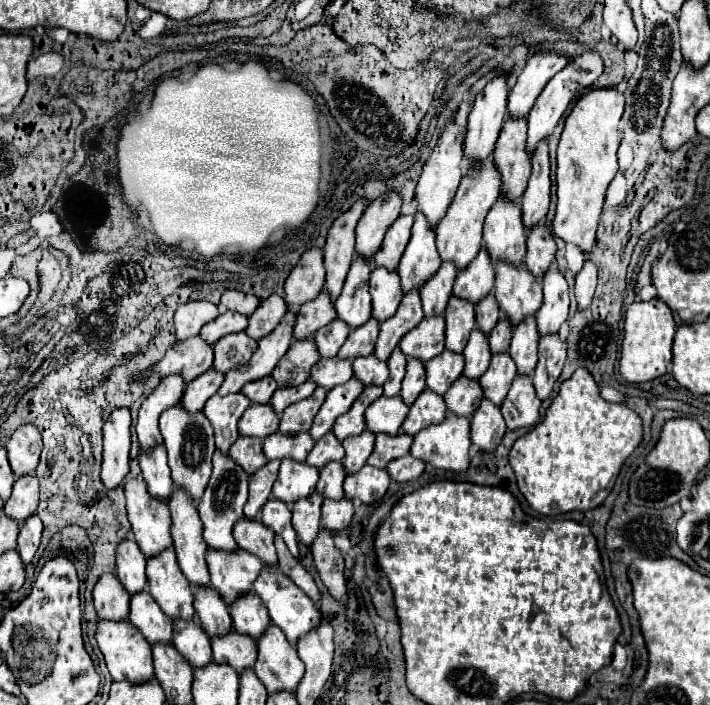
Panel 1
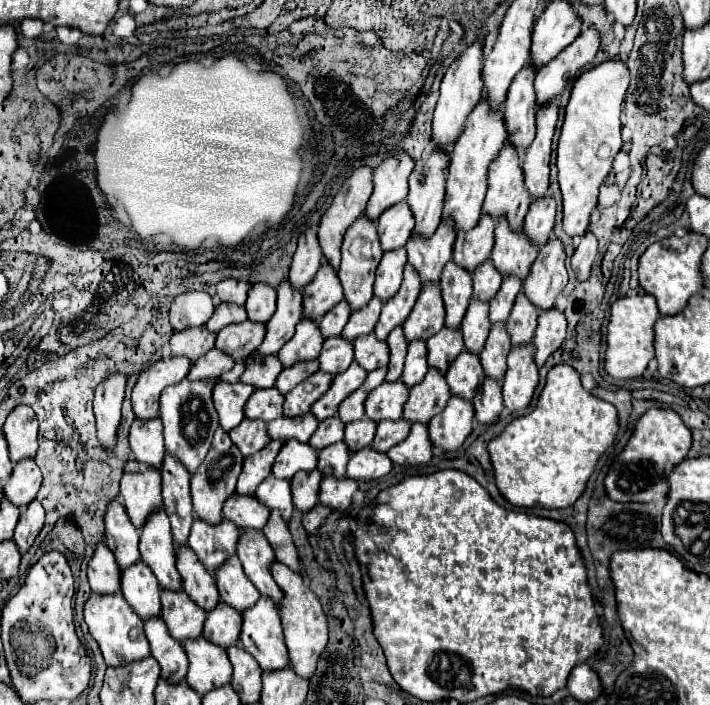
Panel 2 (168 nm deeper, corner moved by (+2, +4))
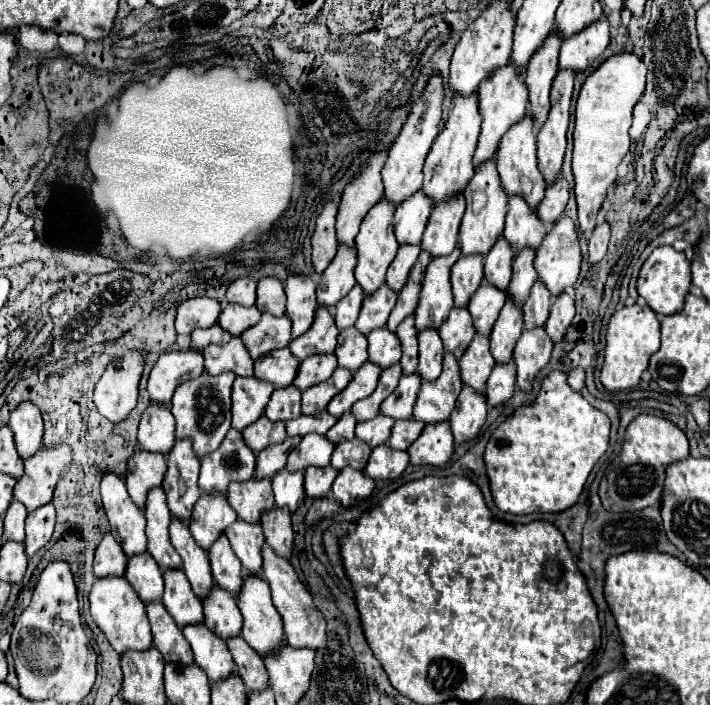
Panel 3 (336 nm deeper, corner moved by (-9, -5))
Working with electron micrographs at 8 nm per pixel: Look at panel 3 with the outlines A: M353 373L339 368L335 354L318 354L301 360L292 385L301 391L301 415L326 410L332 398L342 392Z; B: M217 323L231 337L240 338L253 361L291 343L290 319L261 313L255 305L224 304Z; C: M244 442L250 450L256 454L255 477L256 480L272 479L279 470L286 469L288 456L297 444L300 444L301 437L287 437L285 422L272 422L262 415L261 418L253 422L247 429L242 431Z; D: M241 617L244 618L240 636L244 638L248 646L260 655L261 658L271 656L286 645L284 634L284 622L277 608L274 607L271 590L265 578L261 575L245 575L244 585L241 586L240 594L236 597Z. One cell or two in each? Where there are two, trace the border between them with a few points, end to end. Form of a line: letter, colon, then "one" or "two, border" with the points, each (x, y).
A: two, border (337, 366), (326, 380), (312, 385), (301, 392)
B: two, border (261, 313), (258, 321), (248, 327), (239, 337)
C: two, border (286, 436), (281, 442), (268, 445), (257, 455)
D: one

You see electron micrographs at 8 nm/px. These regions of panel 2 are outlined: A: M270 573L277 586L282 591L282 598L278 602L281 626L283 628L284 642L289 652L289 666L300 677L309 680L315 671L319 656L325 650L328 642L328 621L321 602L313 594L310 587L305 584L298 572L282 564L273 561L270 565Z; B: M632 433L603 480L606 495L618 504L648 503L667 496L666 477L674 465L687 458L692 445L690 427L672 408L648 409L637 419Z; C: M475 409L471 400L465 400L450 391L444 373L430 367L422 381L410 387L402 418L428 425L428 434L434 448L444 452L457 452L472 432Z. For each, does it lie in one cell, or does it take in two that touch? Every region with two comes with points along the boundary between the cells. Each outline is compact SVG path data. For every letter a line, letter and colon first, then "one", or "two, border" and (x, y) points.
A: one
B: one
C: two, border (451, 393), (444, 407), (428, 424)

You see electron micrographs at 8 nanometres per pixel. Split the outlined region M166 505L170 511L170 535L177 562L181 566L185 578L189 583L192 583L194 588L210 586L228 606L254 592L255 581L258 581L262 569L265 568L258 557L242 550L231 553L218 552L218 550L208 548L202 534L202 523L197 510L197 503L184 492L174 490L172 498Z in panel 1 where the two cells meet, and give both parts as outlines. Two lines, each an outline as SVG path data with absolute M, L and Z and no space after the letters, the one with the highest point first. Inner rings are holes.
M174 490L172 498L170 498L166 505L171 517L170 535L181 571L183 571L185 578L189 583L192 583L194 588L209 587L210 575L206 560L208 545L203 538L202 523L196 501L192 500L191 496L185 495L184 492Z
M208 548L206 560L210 587L228 606L254 592L255 581L265 568L258 557L242 550L231 553Z

